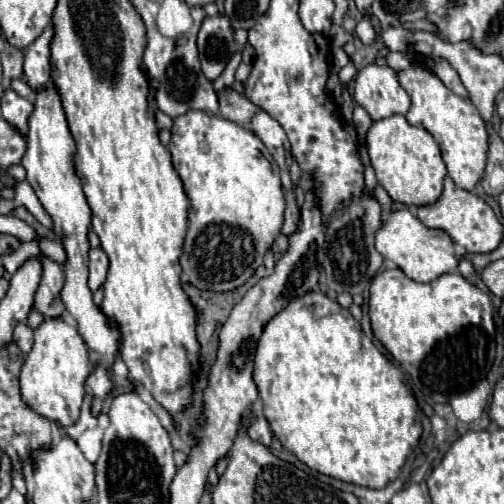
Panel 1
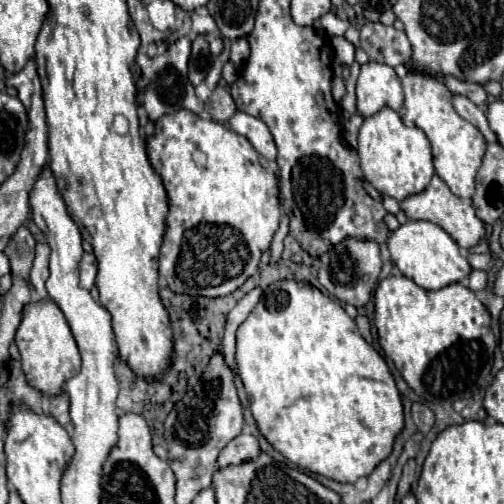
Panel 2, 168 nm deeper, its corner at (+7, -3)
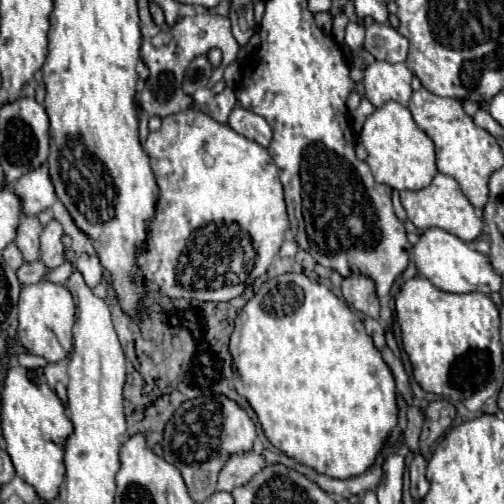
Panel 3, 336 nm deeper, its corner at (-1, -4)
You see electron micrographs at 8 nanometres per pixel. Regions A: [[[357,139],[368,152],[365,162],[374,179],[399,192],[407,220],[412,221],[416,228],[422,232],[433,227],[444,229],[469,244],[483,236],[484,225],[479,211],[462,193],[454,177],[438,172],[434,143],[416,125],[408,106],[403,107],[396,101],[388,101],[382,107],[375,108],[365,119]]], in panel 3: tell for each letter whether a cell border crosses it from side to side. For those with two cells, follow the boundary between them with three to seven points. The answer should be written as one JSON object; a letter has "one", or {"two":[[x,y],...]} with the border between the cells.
{"A":{"two":[[438,172],[426,186],[416,190],[403,189],[399,192]]}}

